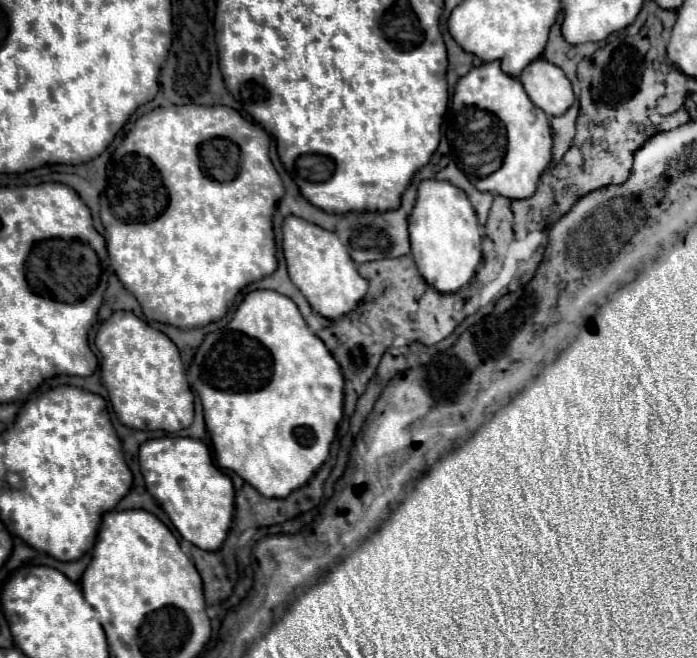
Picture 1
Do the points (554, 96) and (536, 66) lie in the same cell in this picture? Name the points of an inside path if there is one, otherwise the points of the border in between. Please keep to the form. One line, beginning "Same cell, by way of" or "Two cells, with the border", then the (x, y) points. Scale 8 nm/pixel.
Same cell, by way of (543, 81)

